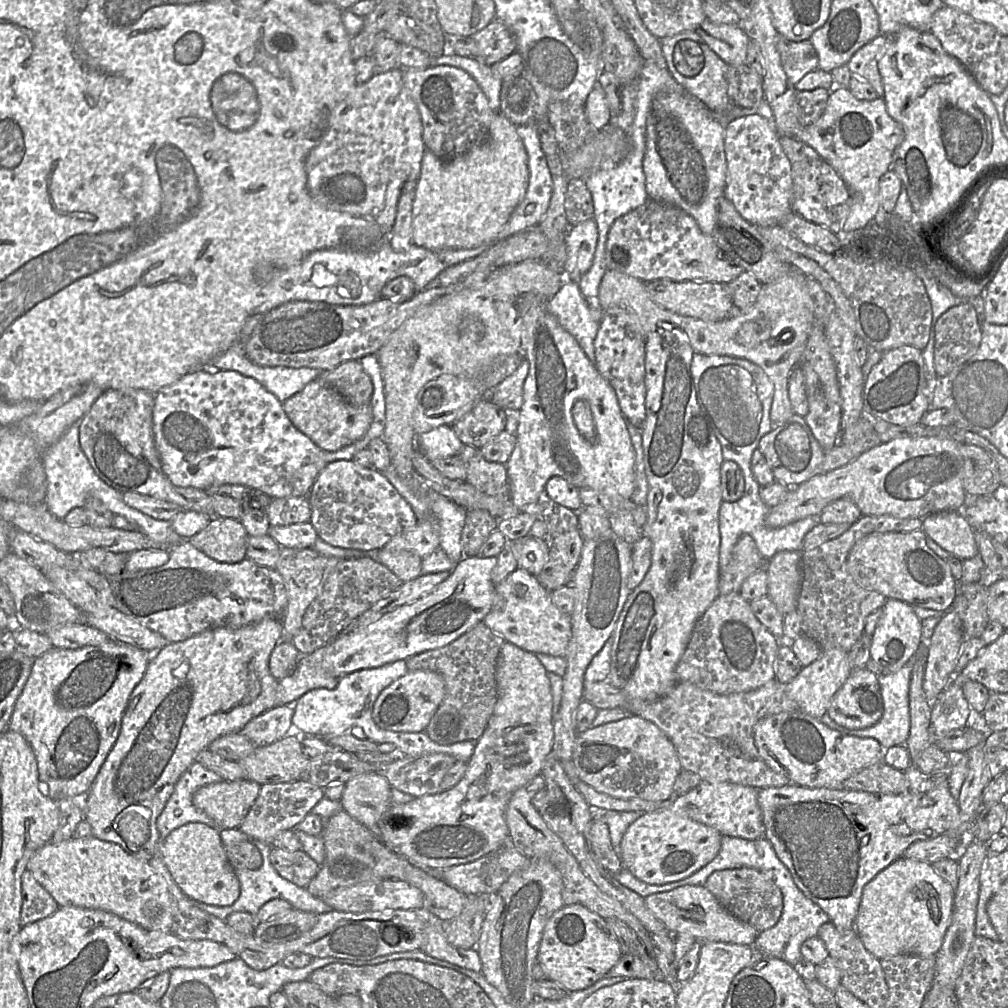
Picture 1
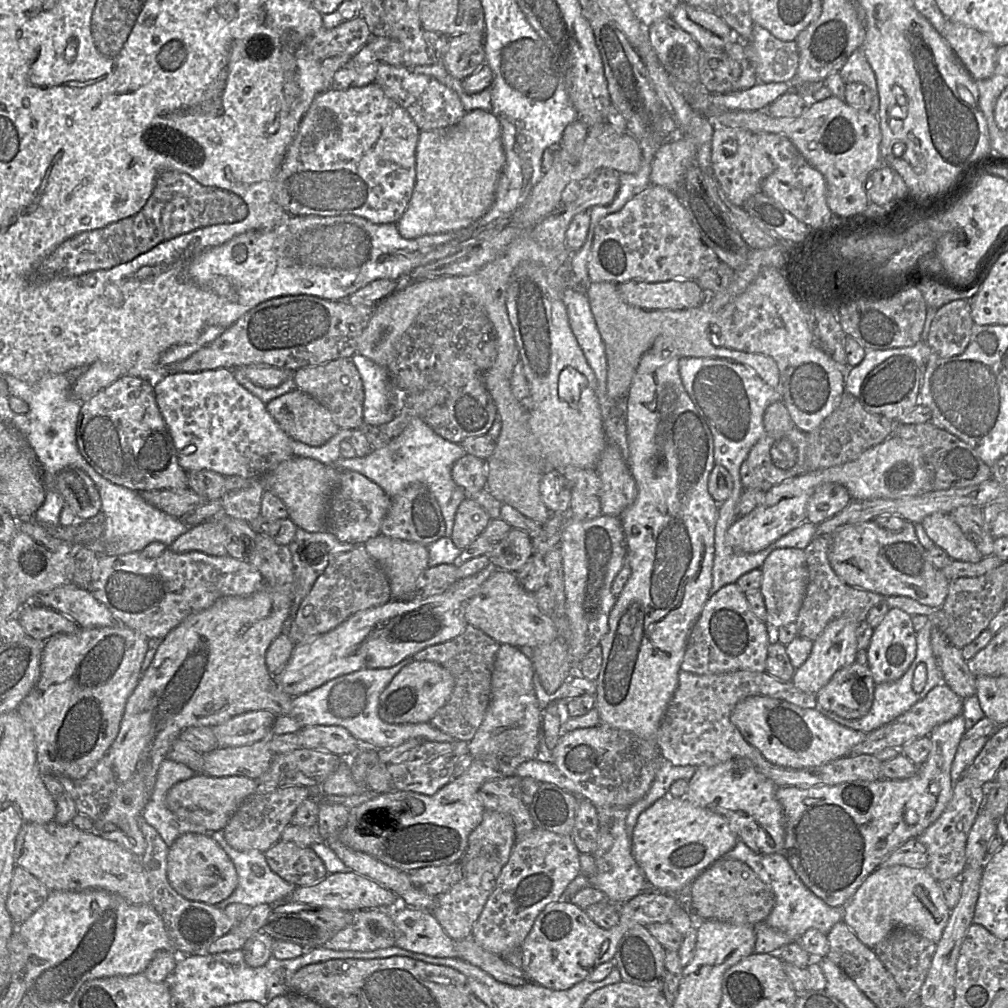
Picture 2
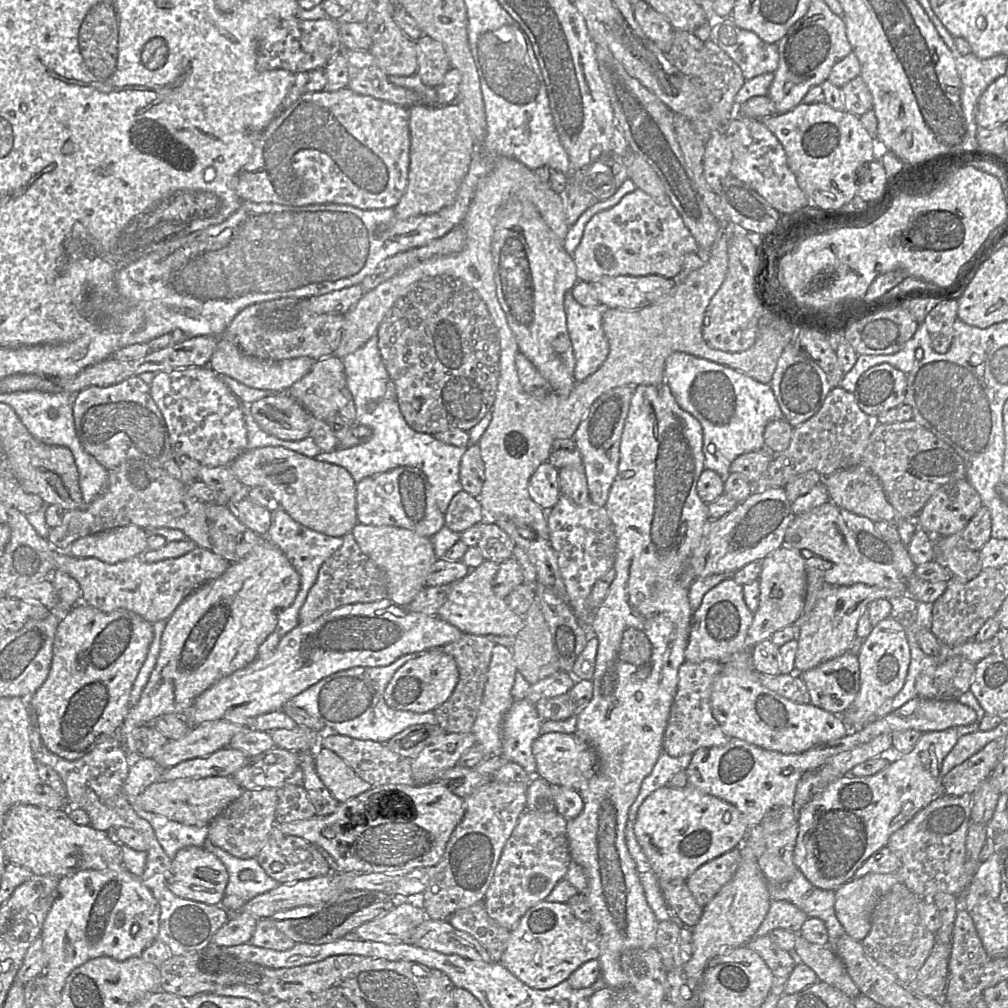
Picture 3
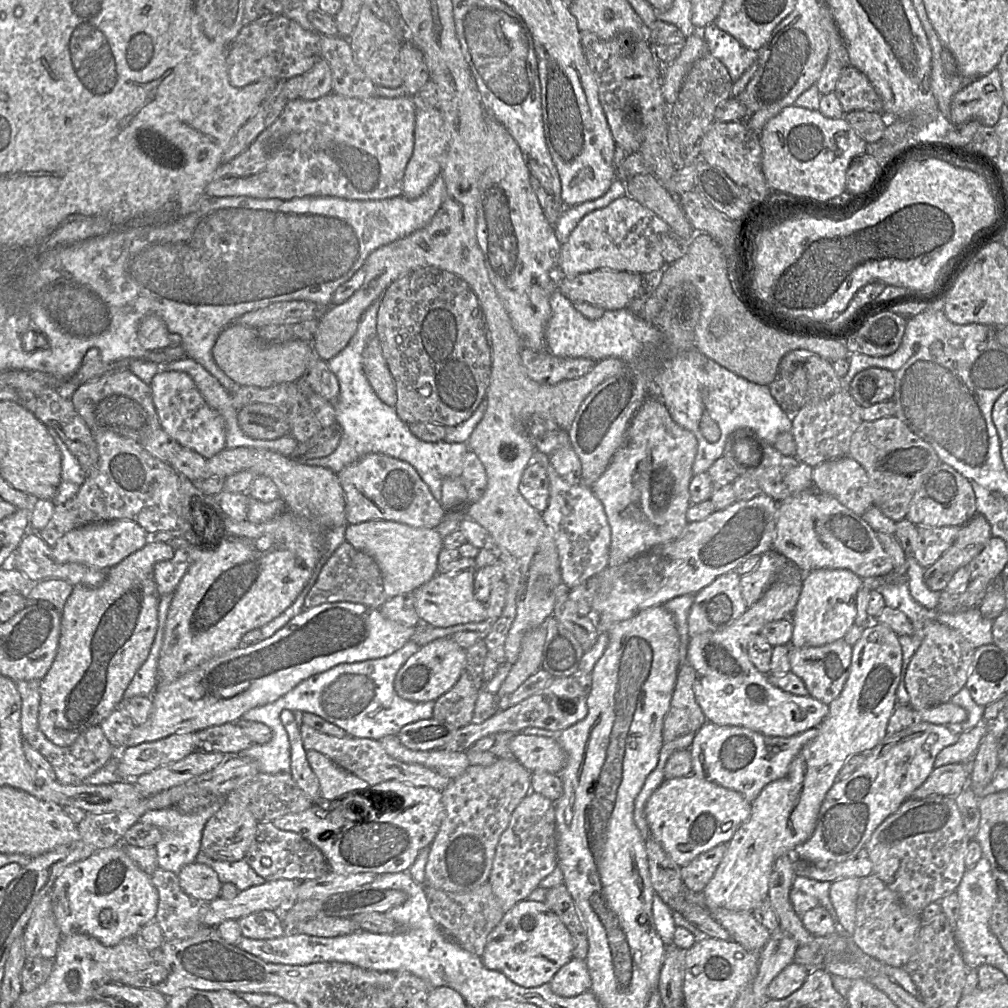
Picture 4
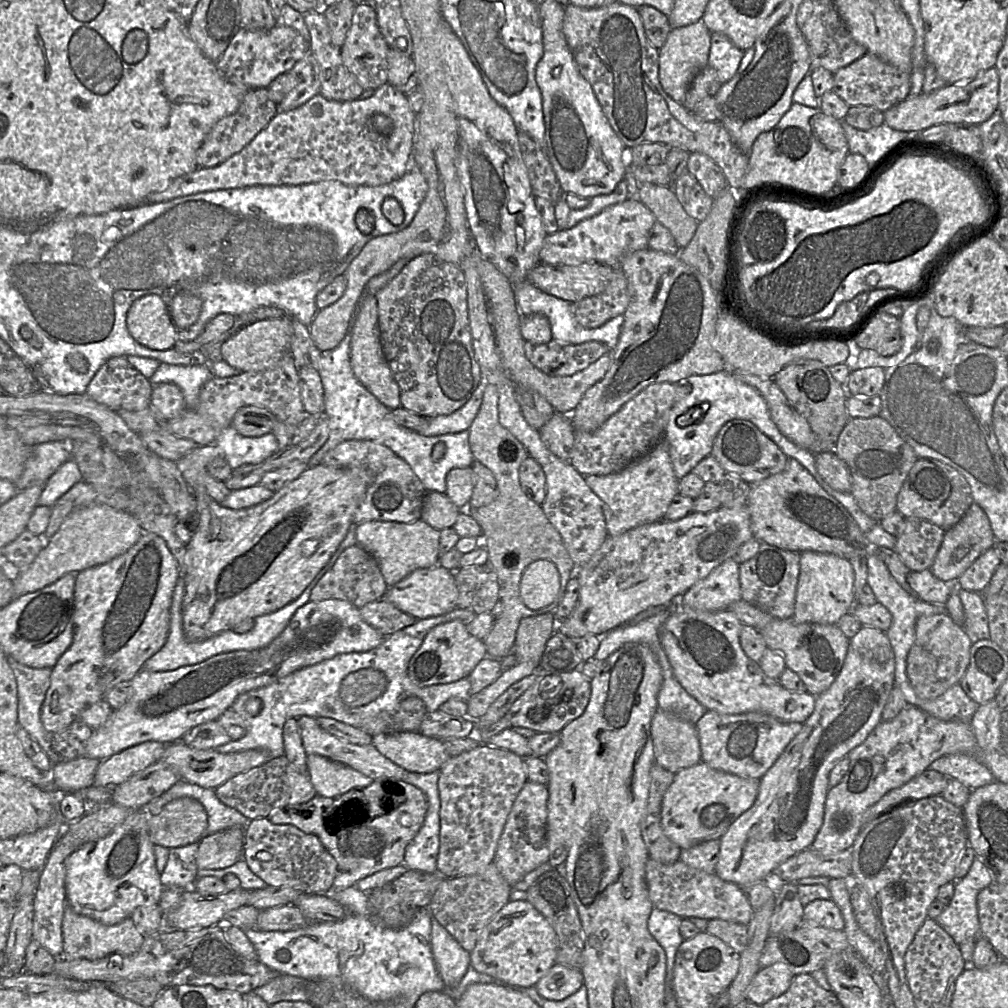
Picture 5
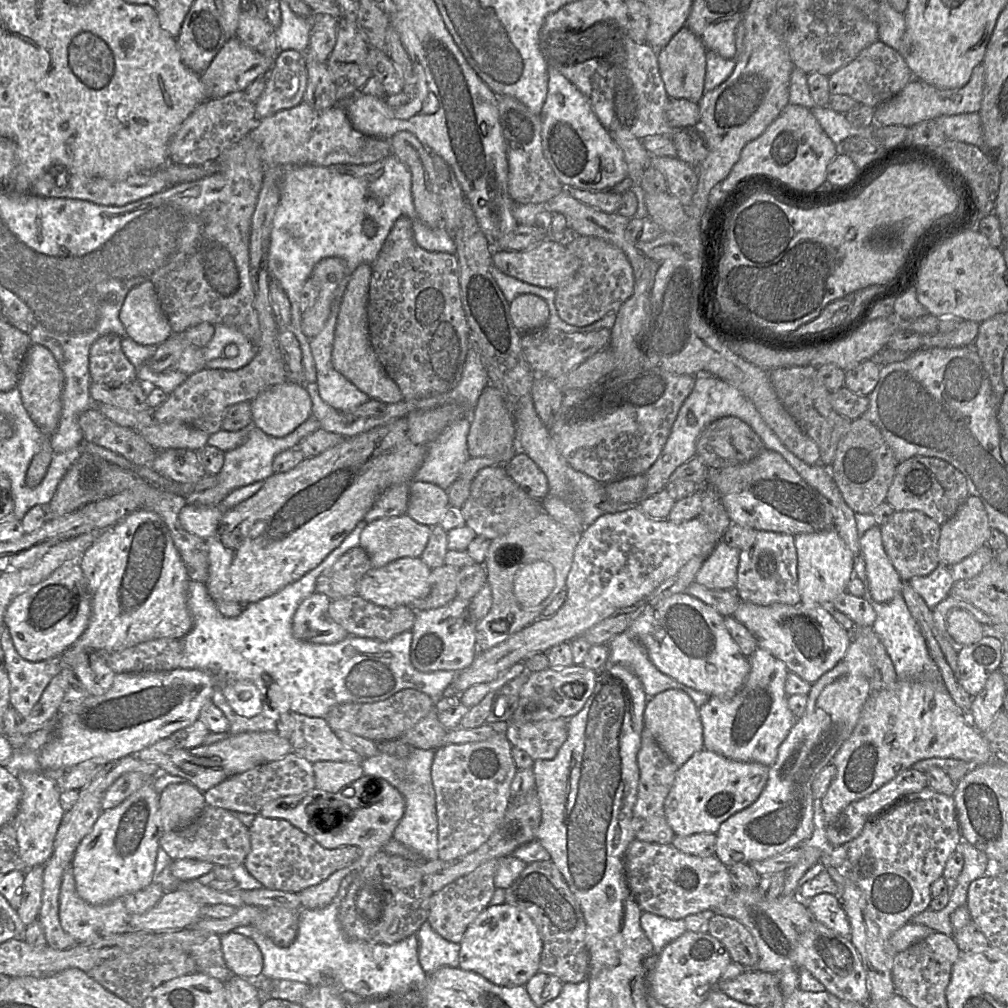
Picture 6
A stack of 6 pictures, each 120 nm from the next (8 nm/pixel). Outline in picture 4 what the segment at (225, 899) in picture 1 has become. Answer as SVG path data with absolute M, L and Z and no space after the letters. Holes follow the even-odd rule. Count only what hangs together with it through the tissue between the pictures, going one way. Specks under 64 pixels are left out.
M197 861L185 865L177 874L179 885L189 896L202 902L220 897L222 883L208 865Z

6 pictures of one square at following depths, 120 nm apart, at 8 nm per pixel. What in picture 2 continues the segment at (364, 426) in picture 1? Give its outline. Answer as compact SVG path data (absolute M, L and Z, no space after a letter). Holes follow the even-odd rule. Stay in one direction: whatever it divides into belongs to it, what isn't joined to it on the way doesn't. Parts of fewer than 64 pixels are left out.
M298 389L269 401L266 409L290 438L313 447L325 444L340 430L323 405Z

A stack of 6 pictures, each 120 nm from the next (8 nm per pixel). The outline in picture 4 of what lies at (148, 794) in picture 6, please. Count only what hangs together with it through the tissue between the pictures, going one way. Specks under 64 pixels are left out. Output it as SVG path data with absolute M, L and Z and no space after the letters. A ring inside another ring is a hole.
M122 845L98 850L88 858L69 865L52 888L53 914L62 937L77 933L87 934L107 947L135 937L143 926L155 920L158 903L159 895L151 877L129 858Z

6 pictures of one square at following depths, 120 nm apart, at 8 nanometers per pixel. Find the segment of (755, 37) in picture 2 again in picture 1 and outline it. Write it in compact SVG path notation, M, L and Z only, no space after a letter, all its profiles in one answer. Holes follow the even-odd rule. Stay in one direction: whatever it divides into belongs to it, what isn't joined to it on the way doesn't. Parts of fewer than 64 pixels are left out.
M778 35L776 46L782 68L791 84L795 85L806 74L818 69L818 55L809 40L794 42Z

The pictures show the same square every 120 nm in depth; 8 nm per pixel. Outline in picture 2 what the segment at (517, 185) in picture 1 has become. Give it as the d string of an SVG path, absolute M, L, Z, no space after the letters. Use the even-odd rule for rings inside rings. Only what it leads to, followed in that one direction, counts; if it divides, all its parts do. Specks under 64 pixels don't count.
M467 111L456 124L420 131L416 147L416 181L409 204L396 223L400 235L414 239L461 230L492 206L505 164L502 129L491 111Z

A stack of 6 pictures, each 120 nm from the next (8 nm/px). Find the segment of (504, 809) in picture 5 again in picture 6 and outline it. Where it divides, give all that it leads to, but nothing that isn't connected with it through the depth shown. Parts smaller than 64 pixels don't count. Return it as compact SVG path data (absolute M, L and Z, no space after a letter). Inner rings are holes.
M503 732L486 741L448 744L435 750L431 777L436 795L440 860L451 861L477 850L502 823L511 799L510 786L518 769L512 758L512 747Z

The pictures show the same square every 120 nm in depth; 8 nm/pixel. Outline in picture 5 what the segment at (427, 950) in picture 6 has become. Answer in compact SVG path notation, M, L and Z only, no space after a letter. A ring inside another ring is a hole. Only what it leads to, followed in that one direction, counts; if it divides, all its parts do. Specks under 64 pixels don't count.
M435 918L431 921L430 942L434 963L445 987L455 986L470 966L469 953Z

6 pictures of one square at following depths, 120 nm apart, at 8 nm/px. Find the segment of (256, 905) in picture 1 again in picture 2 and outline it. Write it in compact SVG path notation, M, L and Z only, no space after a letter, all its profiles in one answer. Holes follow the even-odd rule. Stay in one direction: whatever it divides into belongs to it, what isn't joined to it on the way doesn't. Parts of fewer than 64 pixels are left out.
M222 830L209 831L208 834L213 838L220 847L227 853L234 864L238 876L238 883L234 892L225 900L215 904L217 908L224 910L224 908L232 903L241 903L250 906L251 908L259 904L270 904L274 906L274 911L282 908L290 908L288 898L294 891L296 886L283 880L280 876L274 873L266 862L264 853L259 850L250 850L246 852L238 851L231 847L225 840ZM252 866L259 866L262 868L262 874L256 875Z

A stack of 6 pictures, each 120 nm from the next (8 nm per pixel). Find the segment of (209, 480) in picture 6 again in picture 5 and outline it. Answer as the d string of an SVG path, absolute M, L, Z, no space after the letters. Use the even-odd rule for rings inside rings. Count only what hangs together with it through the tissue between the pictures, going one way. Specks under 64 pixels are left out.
M233 426L225 428L215 445L228 465L234 470L243 464L258 464L282 449L272 433L259 437L245 437Z

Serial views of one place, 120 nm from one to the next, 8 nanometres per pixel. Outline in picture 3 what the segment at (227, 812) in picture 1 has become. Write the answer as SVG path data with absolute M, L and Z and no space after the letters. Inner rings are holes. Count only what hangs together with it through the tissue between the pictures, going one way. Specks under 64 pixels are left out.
M232 776L207 777L199 779L177 779L173 781L159 781L149 785L141 794L133 798L128 796L133 806L163 815L169 820L189 826L203 827L220 814L226 806L236 800L245 791Z

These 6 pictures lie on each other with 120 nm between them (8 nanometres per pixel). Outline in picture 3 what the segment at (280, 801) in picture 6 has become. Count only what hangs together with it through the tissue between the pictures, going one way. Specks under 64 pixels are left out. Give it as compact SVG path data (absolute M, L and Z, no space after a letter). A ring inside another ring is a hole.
M433 782L424 785L382 785L376 786L368 791L361 793L358 796L352 797L346 802L339 802L337 810L328 816L314 815L309 819L297 820L287 823L277 824L283 834L293 835L305 839L317 848L323 848L326 850L335 860L338 871L332 872L362 872L362 873L388 873L388 872L400 872L407 869L413 869L418 867L433 867L441 860L446 845L456 828L460 823L465 813L465 801L463 798L457 796L450 791L446 786L439 782Z

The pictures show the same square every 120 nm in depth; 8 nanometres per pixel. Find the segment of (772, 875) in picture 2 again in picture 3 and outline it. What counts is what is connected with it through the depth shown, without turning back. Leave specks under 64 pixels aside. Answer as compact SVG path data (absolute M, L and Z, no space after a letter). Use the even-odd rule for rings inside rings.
M796 869L791 879L783 884L768 884L768 891L771 901L788 901L803 911L808 918L822 920L827 929L827 946L830 949L846 934L835 914L834 891L812 885L799 870Z

